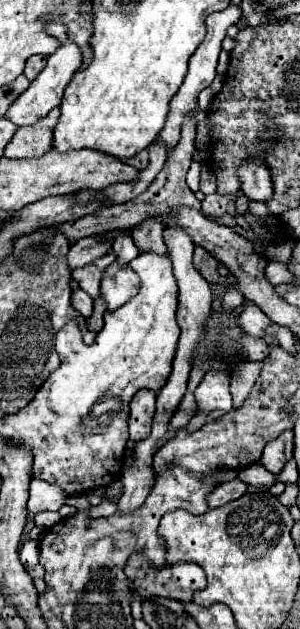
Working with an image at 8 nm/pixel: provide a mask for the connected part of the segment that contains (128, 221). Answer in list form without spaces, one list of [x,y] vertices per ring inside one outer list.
[[[188,117],[188,119],[184,121],[182,137],[180,137],[176,149],[168,155],[164,169],[156,175],[156,179],[150,183],[150,187],[148,187],[142,195],[138,195],[138,197],[136,197],[134,201],[130,201],[130,203],[124,203],[124,205],[112,205],[112,207],[108,207],[108,209],[104,207],[104,209],[98,209],[98,211],[94,211],[94,213],[88,213],[88,215],[76,219],[76,221],[60,223],[60,225],[54,227],[54,231],[56,231],[56,233],[62,233],[70,243],[74,243],[74,241],[78,241],[78,239],[82,239],[82,237],[90,237],[90,235],[98,235],[98,233],[106,233],[106,231],[114,231],[114,229],[132,229],[132,227],[136,227],[138,223],[142,223],[144,219],[148,219],[148,217],[154,217],[154,215],[166,215],[170,207],[176,207],[176,205],[188,205],[188,207],[192,207],[192,209],[201,212],[206,218],[215,221],[220,225],[232,228],[236,233],[242,235],[247,240],[259,241],[259,237],[254,232],[240,227],[237,224],[235,217],[229,214],[221,218],[206,215],[203,212],[202,207],[200,207],[200,201],[198,201],[198,199],[194,197],[194,193],[188,189],[188,185],[186,185],[186,173],[188,173],[190,163],[192,163],[194,139],[196,139],[196,121],[194,121],[192,117]]]

